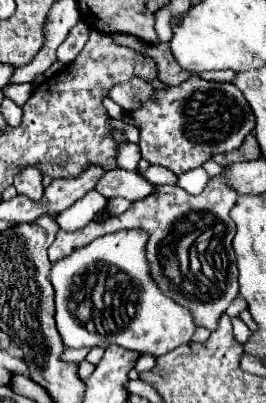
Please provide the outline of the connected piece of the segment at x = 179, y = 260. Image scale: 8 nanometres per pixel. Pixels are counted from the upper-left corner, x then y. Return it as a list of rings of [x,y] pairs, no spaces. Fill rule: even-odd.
[[[222,174],[214,176],[206,190],[198,196],[190,196],[178,186],[156,186],[156,194],[134,202],[132,208],[126,210],[122,216],[112,216],[100,224],[90,222],[76,232],[58,232],[48,250],[48,256],[50,262],[58,262],[60,258],[72,254],[76,248],[90,244],[98,236],[122,228],[142,228],[150,234],[146,254],[152,278],[156,280],[160,290],[192,310],[198,326],[216,330],[220,316],[238,296],[238,268],[232,248],[236,224],[230,218],[230,210],[234,204],[236,192],[222,182]],[[174,268],[180,268],[180,274],[174,274]]]

